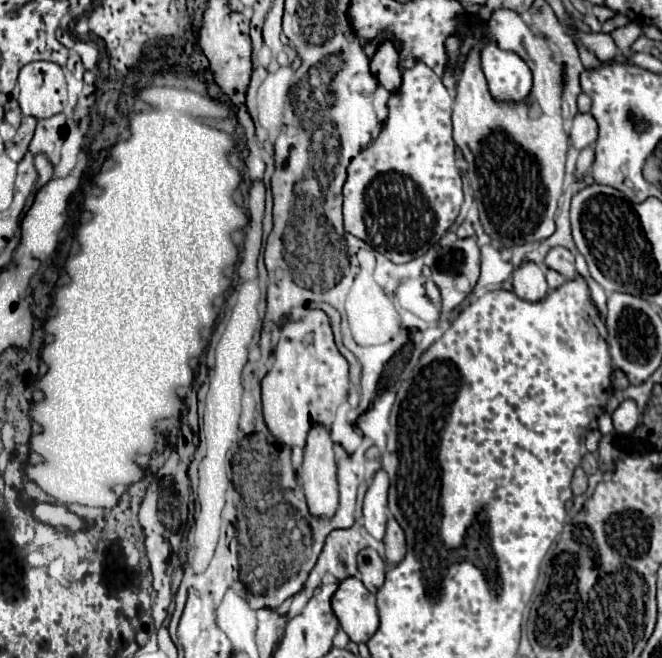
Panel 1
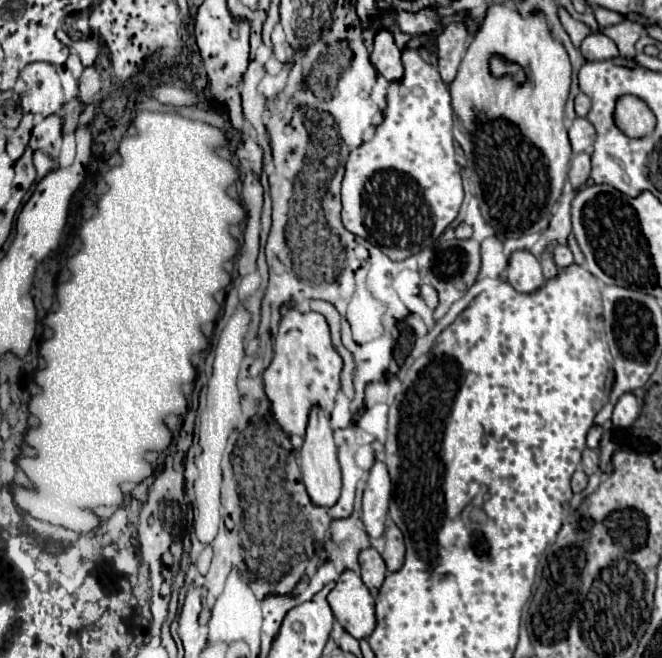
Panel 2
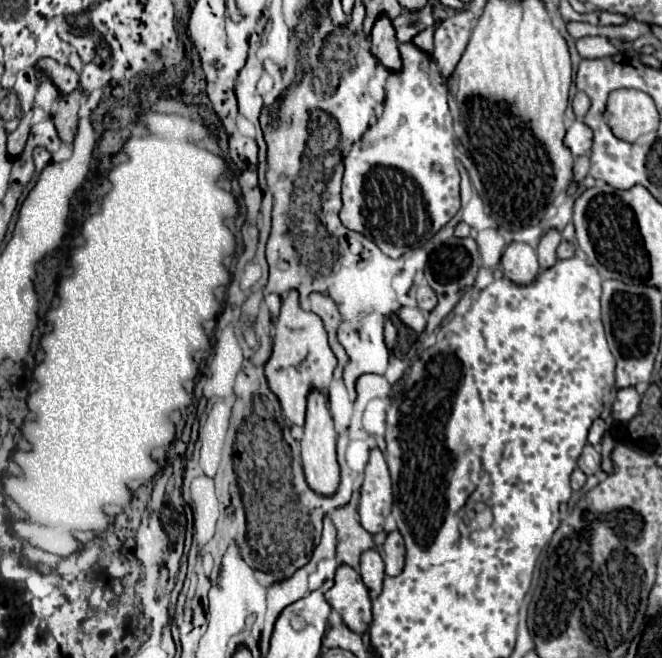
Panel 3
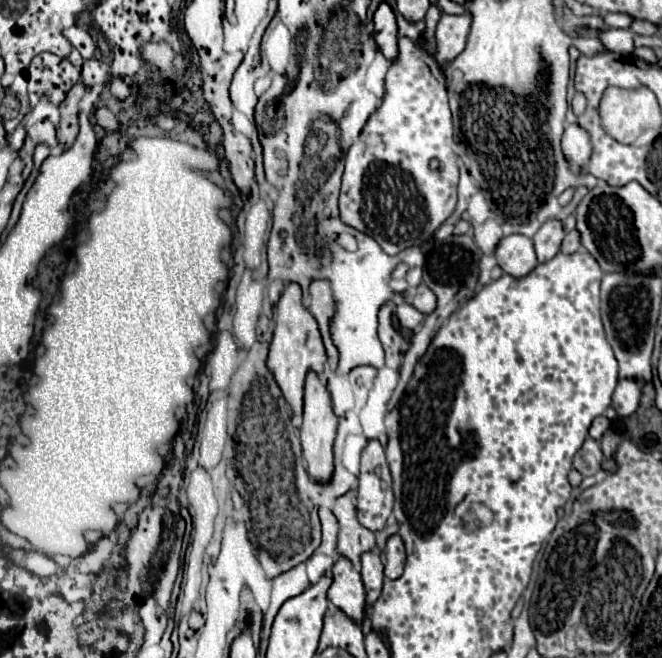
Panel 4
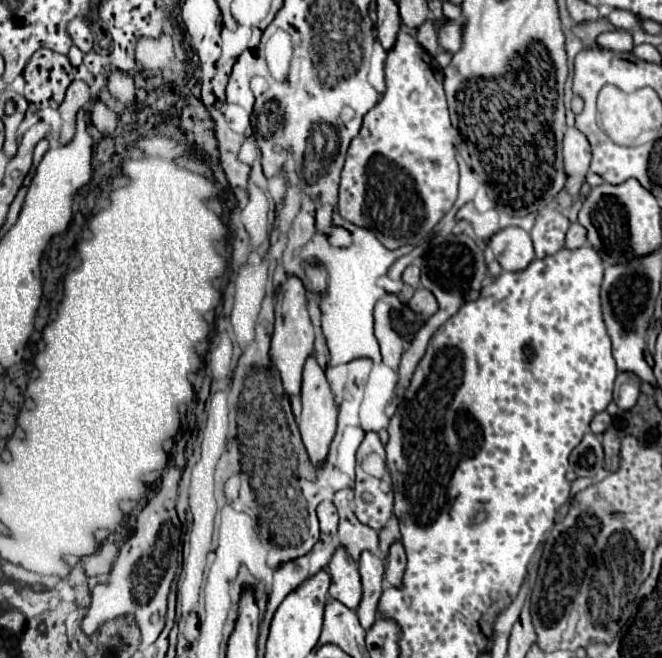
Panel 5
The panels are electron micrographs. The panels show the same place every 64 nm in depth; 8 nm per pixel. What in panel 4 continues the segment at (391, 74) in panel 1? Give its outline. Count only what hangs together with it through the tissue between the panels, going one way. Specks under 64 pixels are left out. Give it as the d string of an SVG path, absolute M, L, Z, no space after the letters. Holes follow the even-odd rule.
M380 4L374 14L374 40L378 50L386 60L396 60L398 56L398 28L394 10L388 4Z

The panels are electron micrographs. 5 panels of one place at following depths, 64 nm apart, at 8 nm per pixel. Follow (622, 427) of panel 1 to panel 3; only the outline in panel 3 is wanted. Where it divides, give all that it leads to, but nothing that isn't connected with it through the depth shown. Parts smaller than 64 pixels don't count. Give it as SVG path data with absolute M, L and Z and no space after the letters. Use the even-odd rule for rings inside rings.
M636 388L618 390L612 404L612 418L614 422L626 424L638 414L638 408L640 408L640 394L636 392Z

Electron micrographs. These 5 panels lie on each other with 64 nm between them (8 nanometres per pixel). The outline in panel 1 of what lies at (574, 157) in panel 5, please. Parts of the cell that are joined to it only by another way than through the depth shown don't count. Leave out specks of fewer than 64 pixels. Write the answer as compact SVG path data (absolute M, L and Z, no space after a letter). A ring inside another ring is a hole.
M576 114L570 138L578 150L596 144L596 120L592 120L592 114Z

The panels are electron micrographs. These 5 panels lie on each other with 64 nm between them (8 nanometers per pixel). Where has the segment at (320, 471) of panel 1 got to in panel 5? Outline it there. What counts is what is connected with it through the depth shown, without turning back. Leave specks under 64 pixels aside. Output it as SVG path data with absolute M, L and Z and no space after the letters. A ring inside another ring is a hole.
M308 358L306 366L304 366L304 378L302 378L302 416L300 416L300 434L302 434L302 442L306 446L306 452L310 456L310 462L314 466L322 466L328 458L328 450L330 450L330 442L336 434L336 404L334 404L334 396L330 392L330 386L326 382L324 370L318 366L318 362L314 358Z

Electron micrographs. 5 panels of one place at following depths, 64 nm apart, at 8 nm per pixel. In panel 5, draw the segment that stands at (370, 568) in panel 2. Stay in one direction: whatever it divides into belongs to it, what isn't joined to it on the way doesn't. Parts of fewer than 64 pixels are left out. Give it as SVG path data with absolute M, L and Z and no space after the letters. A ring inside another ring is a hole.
M368 550L362 552L360 576L362 576L362 602L358 606L358 616L360 616L362 628L368 630L376 622L376 614L378 614L376 608L378 608L378 598L382 594L384 562Z

